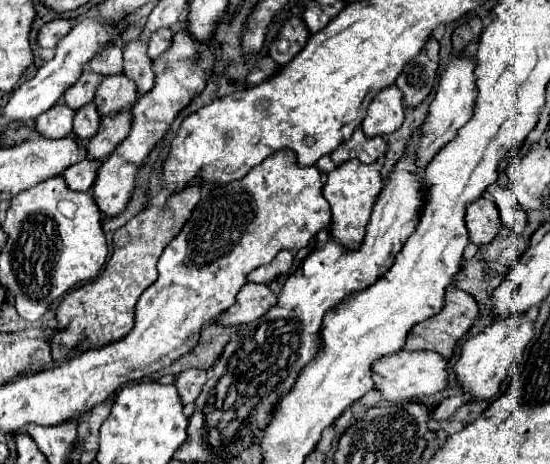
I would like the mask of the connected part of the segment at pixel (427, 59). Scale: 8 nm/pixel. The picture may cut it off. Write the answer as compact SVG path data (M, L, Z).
M430 36L430 40L424 44L422 52L406 64L406 68L400 72L396 86L404 94L404 104L408 108L416 108L432 90L438 70L438 40Z

